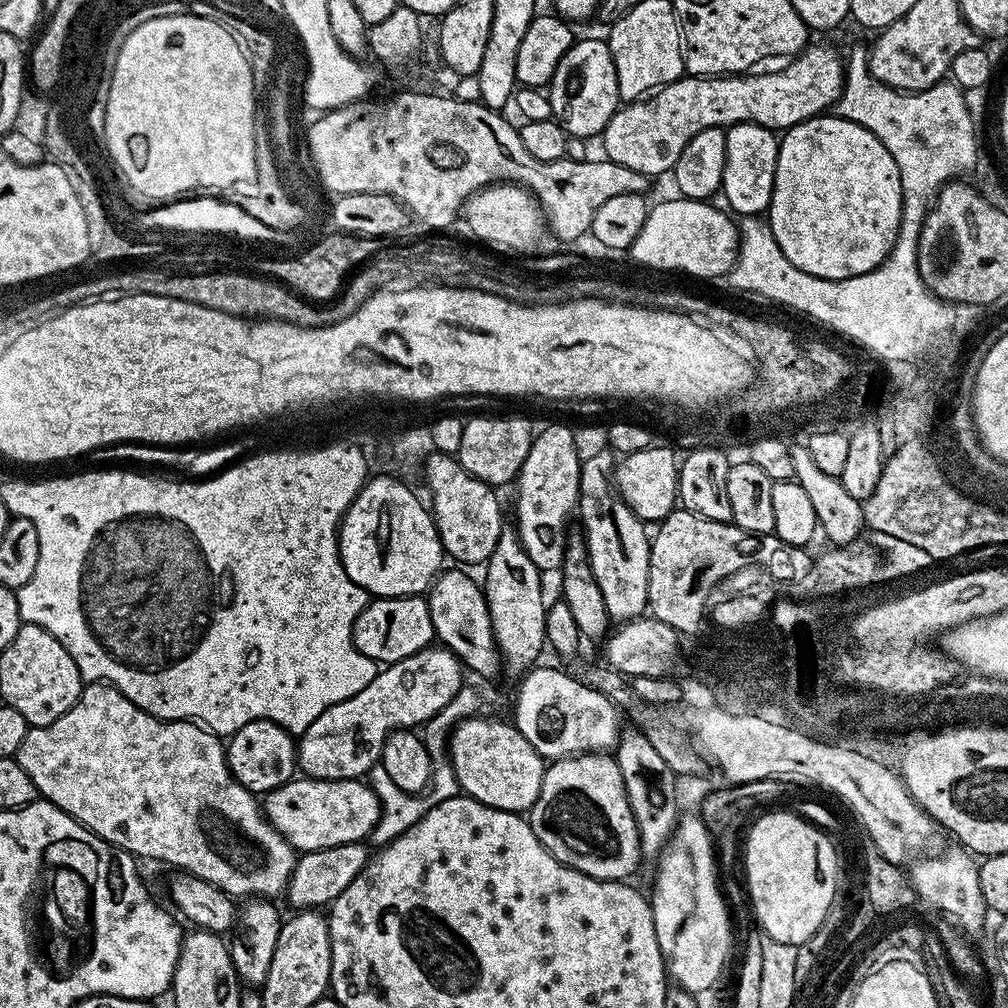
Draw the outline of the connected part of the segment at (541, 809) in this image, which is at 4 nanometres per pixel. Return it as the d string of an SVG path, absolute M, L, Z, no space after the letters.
M582 752L579 756L565 756L551 761L544 769L542 786L538 798L532 803L526 819L532 825L534 834L558 862L599 880L629 879L628 875L642 860L640 835L630 810L626 786L622 782L622 770L615 755L603 752Z

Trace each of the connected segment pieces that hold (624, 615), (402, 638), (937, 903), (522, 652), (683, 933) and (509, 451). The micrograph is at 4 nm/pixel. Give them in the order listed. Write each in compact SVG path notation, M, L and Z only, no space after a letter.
M611 451L595 455L580 465L580 498L578 501L578 516L584 519L582 535L588 548L588 564L593 570L593 578L602 592L611 619L616 622L637 620L649 611L648 606L648 550L650 547L650 532L647 532L645 521L640 520L626 506L626 502L617 493L614 484L614 456Z
M423 595L373 599L364 607L362 614L358 614L352 627L352 641L357 650L366 654L366 658L384 666L429 647L435 634L434 626L430 622L428 602Z
M959 851L920 858L925 860L917 859L911 865L912 870L910 868L911 885L921 901L924 899L930 907L937 908L937 913L955 920L963 932L975 934L983 930L984 916L987 917L989 911L982 898L982 889L978 887L977 861L967 851Z
M504 527L498 538L498 546L494 546L494 554L490 554L484 570L482 587L503 667L507 671L509 668L510 671L516 672L515 674L531 672L539 661L536 659L539 658L540 651L545 651L546 648L546 599L544 600L544 584L540 581L543 580L542 573L538 566L534 566L534 562L530 562L530 554L526 554L515 527Z
M681 815L676 822L672 836L664 845L656 864L656 885L653 886L650 903L654 930L658 934L658 946L662 950L662 958L666 972L672 976L677 985L693 994L701 994L713 987L720 979L720 971L730 959L728 951L732 948L732 924L728 921L728 908L724 905L724 896L720 893L720 884L716 881L716 852L711 832L700 821L699 815Z
M476 416L465 423L458 459L474 478L493 486L511 485L532 445L534 427L524 416Z

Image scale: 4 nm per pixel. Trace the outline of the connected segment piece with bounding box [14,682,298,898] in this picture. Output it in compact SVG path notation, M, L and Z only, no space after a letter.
M88 682L81 687L80 697L76 700L74 706L70 706L70 710L66 710L66 714L62 714L54 722L50 722L46 726L38 726L37 728L29 727L26 738L22 738L22 746L16 751L14 757L16 761L22 766L22 770L26 770L26 774L30 774L30 778L34 778L34 786L36 787L37 793L43 799L47 800L49 804L58 806L67 816L72 816L74 819L89 828L93 834L100 836L104 839L107 844L111 844L113 848L121 852L131 852L133 856L137 858L143 858L145 856L148 860L161 860L164 864L173 864L173 869L189 872L194 874L198 878L202 878L206 882L210 882L214 886L218 886L222 891L227 892L229 896L233 898L276 898L276 895L283 893L288 887L288 881L292 879L292 871L296 869L296 861L298 859L298 853L291 844L288 843L282 833L273 826L268 820L268 817L264 815L262 811L262 804L259 799L250 790L246 790L246 786L242 786L238 781L232 777L232 771L228 768L228 758L226 755L225 745L222 743L221 737L217 736L214 732L209 732L207 728L201 726L199 723L190 720L160 720L156 716L152 716L146 710L142 710L138 706L134 706L134 702L130 702L130 698L126 698L119 692L118 689L112 687L110 684L103 682Z

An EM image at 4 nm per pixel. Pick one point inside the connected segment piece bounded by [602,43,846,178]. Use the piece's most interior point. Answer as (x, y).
(648, 135)

